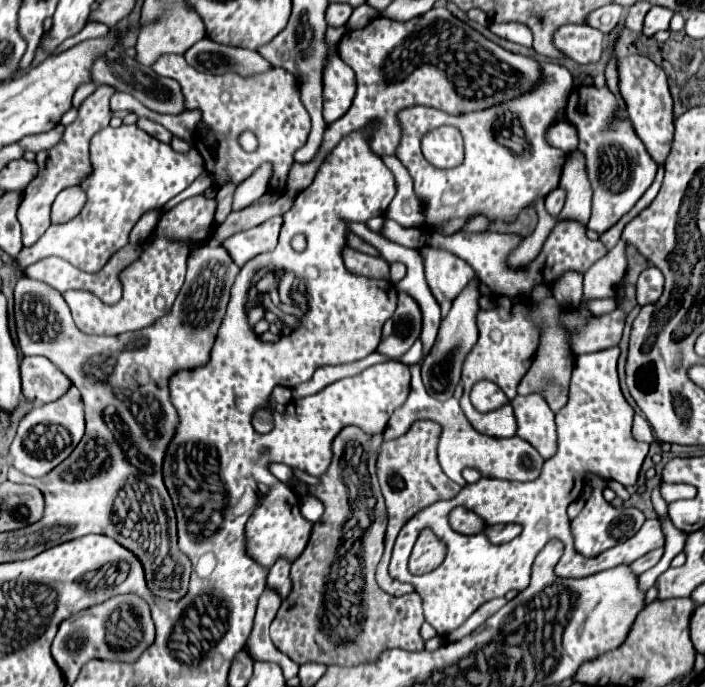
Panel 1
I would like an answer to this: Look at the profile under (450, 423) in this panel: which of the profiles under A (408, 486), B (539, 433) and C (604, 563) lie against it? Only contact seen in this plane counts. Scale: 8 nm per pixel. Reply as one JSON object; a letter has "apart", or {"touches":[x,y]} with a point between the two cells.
{"A":{"touches":[436,448]},"B":{"touches":[534,447]},"C":{"touches":[516,480]}}

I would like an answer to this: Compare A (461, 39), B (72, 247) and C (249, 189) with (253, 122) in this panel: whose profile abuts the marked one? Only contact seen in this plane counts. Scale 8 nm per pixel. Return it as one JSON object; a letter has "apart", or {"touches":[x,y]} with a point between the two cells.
{"A":{"touches":[286,176]},"B":{"touches":[202,158]},"C":{"touches":[255,169]}}

